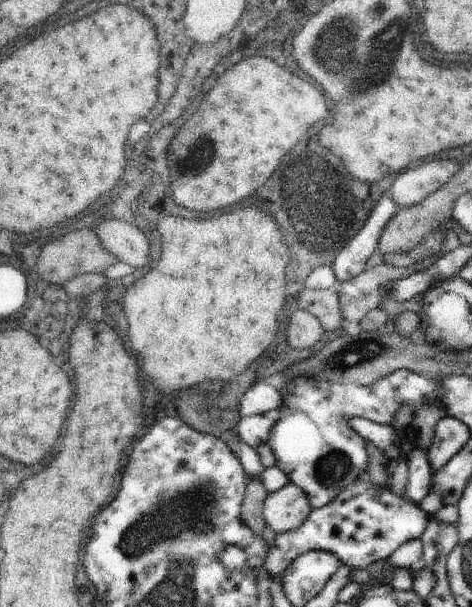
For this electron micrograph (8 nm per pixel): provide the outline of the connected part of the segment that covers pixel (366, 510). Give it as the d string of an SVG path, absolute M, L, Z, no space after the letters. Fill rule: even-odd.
M363 475L357 483L343 489L343 493L329 501L329 505L311 511L299 529L277 535L267 553L263 569L269 573L269 579L277 579L291 565L291 561L309 551L333 553L353 571L367 569L377 561L389 559L389 555L403 543L419 539L429 523L429 517L433 517L441 507L441 497L435 493L429 493L419 505L413 505L393 495L387 487L371 485L369 475Z

